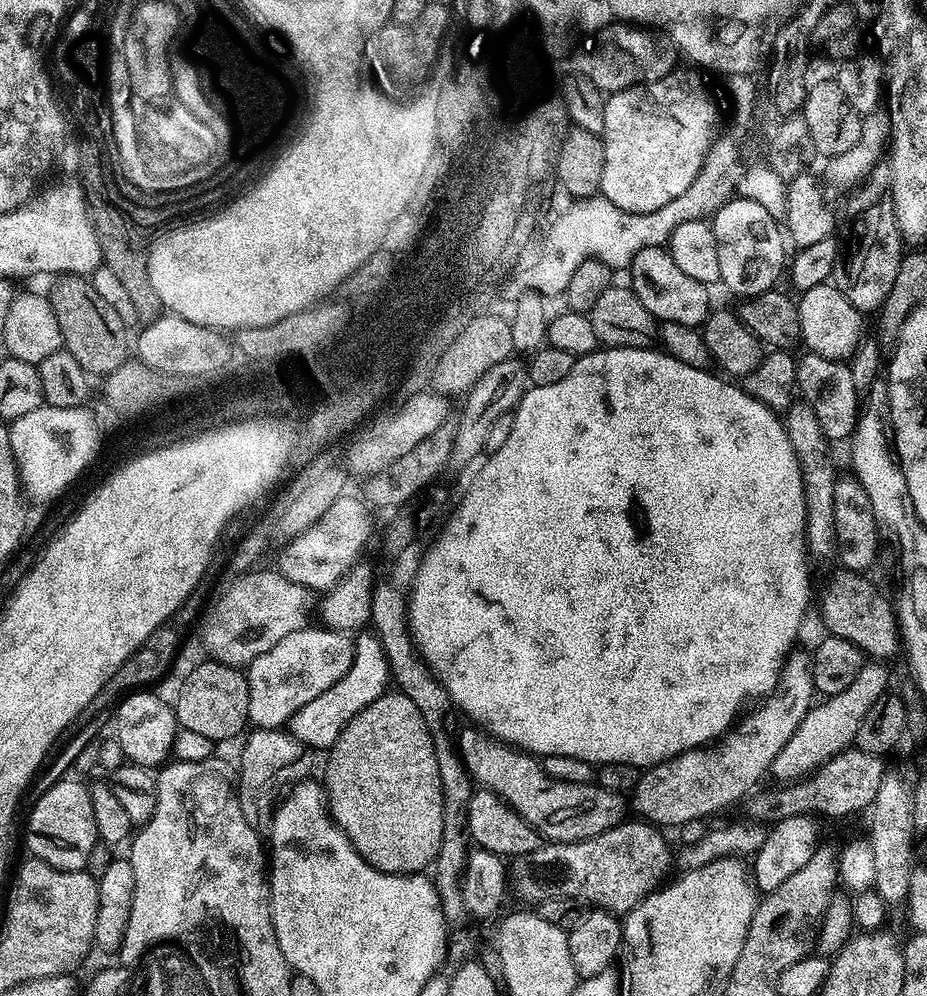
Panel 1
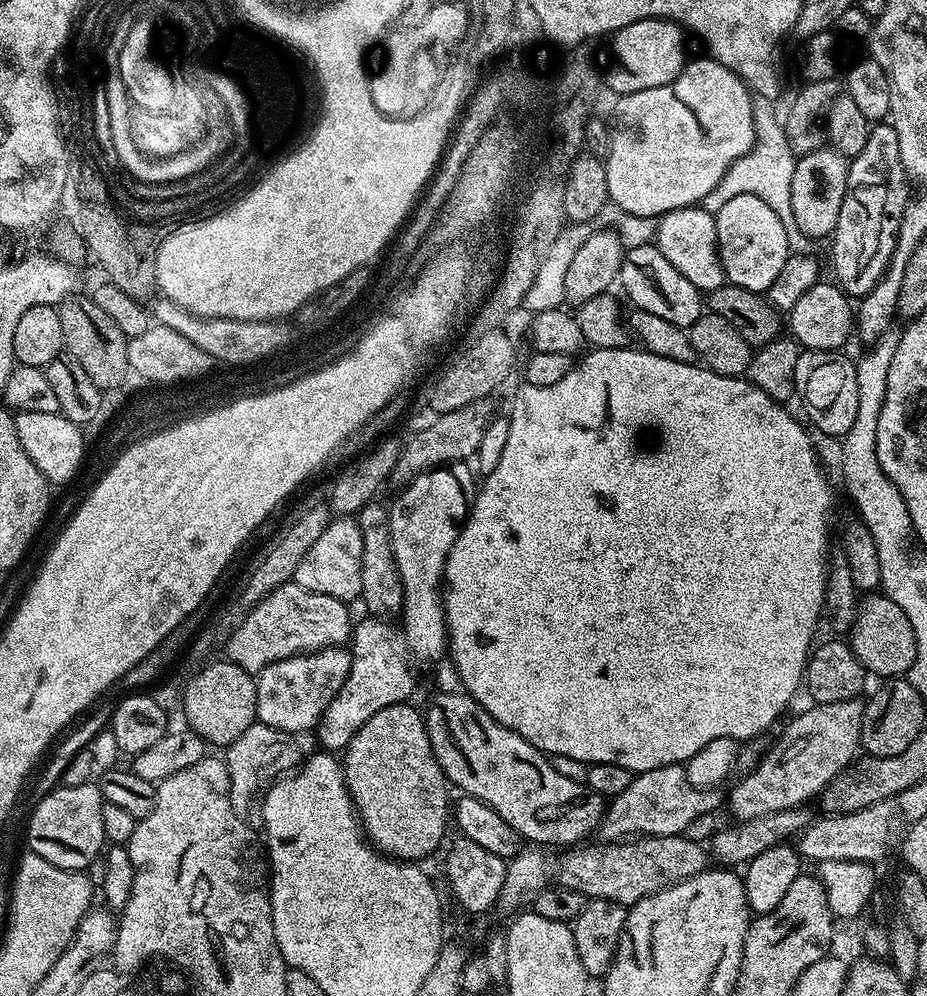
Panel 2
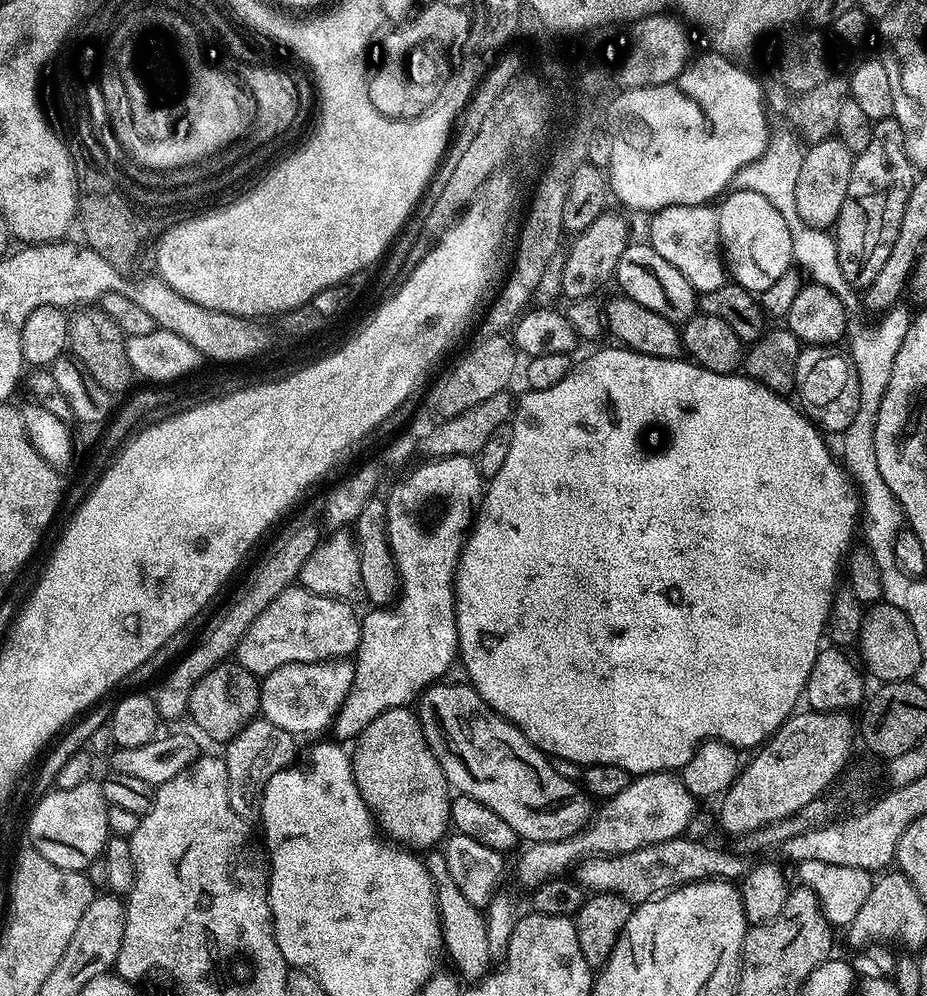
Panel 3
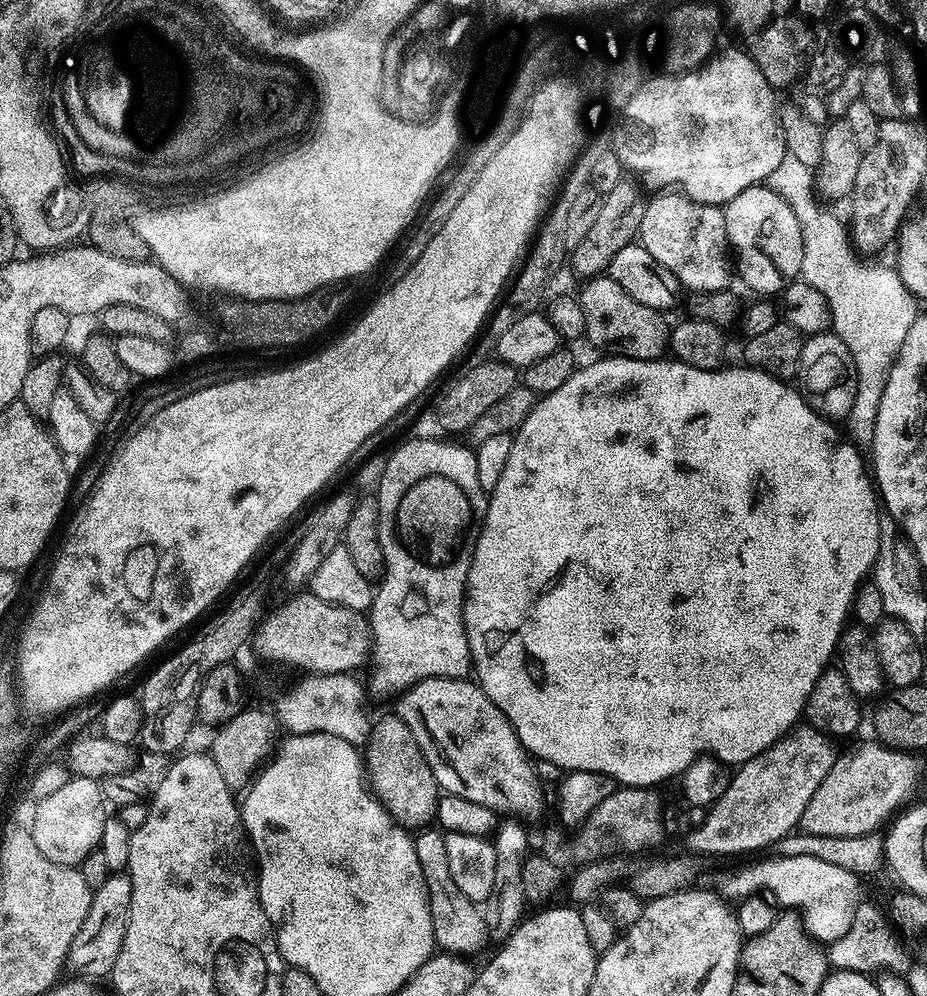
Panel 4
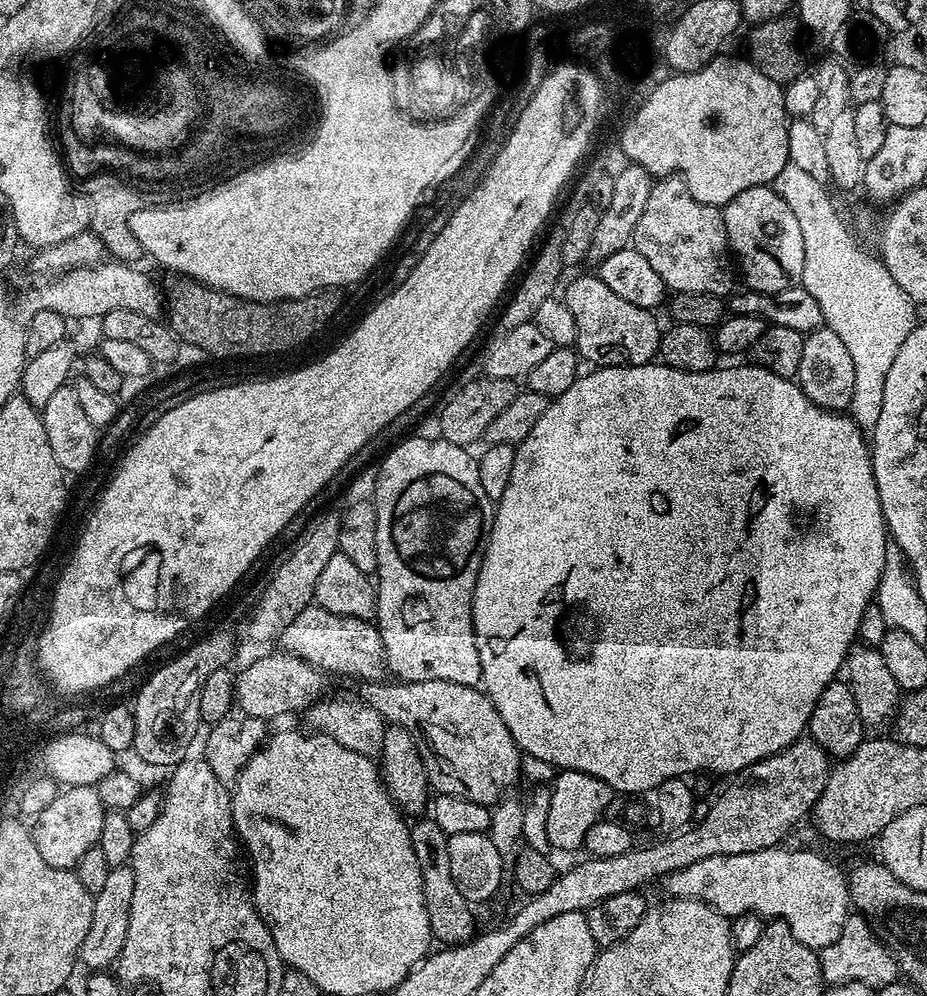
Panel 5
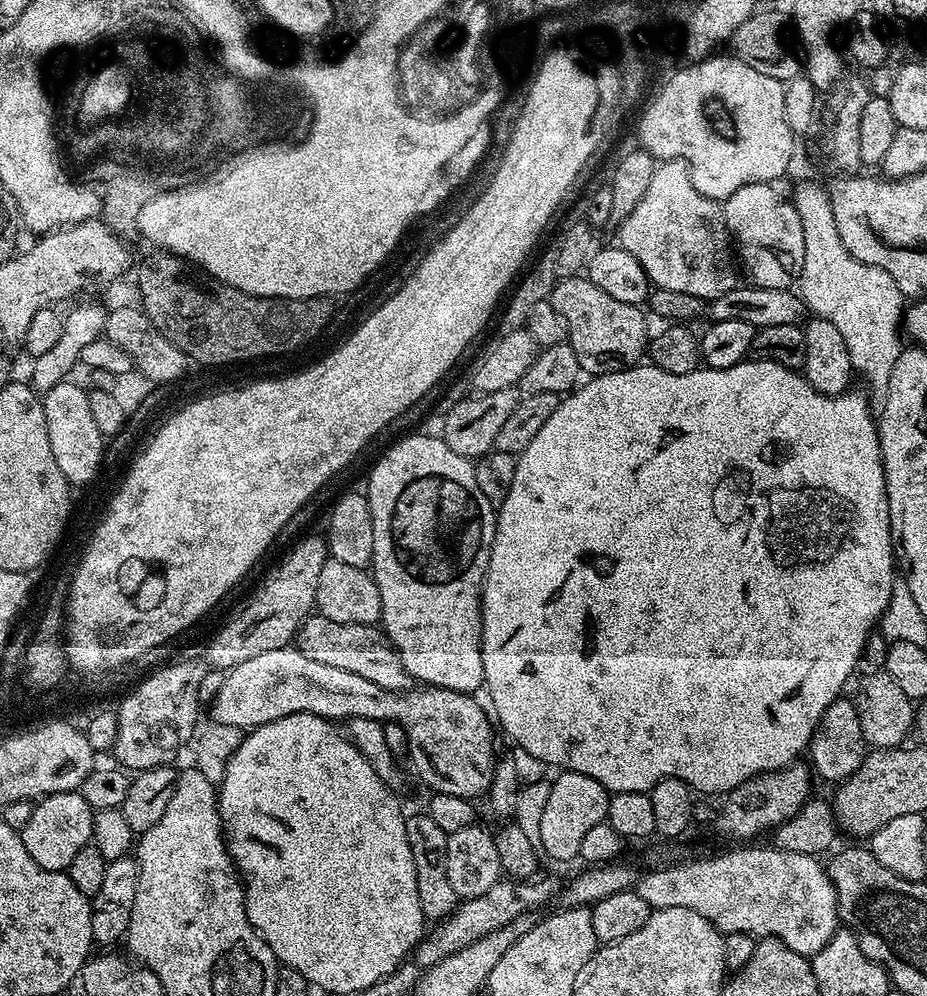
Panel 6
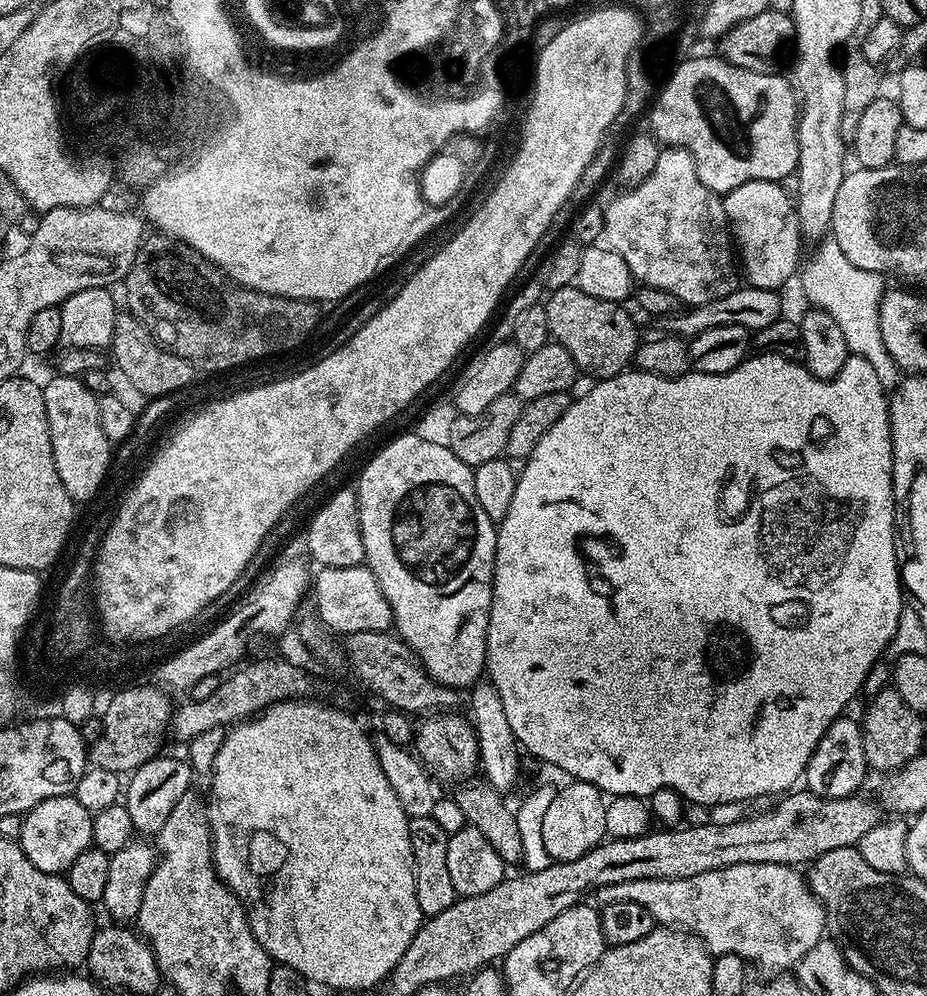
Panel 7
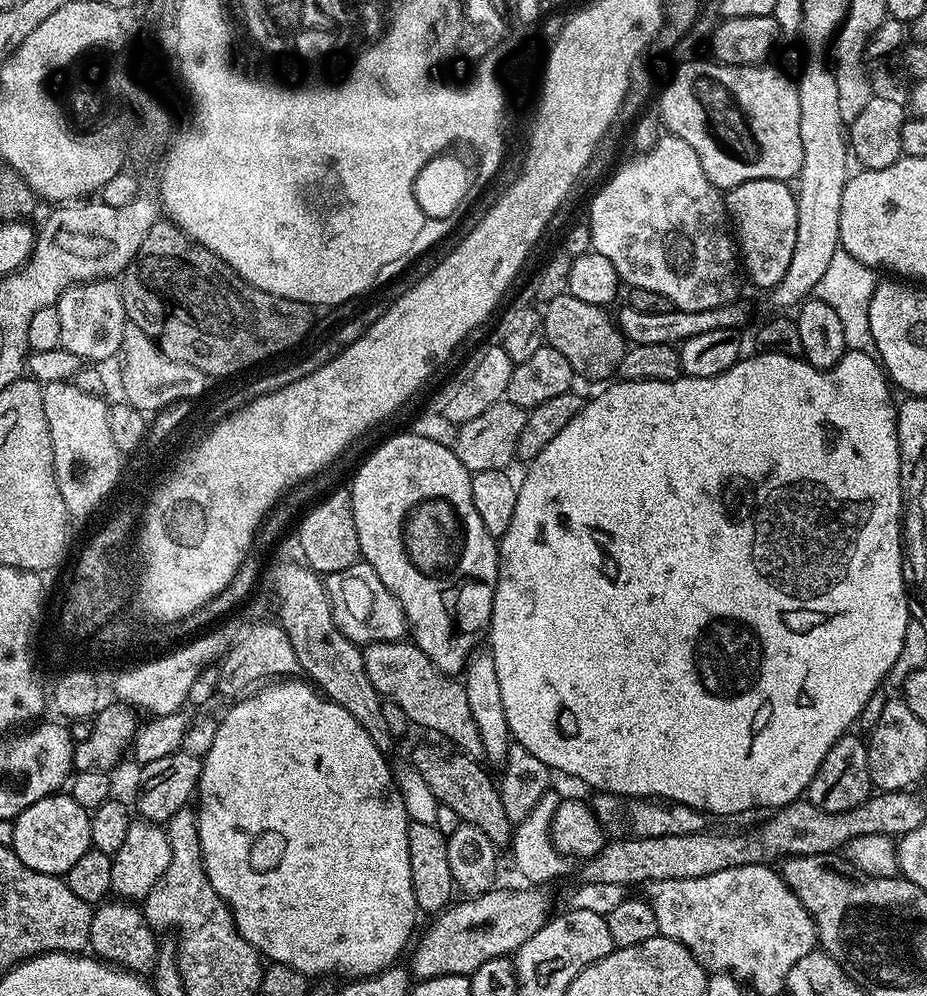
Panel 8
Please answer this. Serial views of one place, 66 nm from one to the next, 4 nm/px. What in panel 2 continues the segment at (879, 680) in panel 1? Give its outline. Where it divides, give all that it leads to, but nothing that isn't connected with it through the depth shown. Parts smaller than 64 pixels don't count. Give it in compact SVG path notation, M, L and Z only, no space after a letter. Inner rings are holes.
M857 698L808 706L805 712L798 713L773 742L772 749L744 772L744 780L738 781L732 793L726 796L726 808L728 804L732 811L731 819L739 822L774 814L778 810L798 808L811 796L812 799L819 797L828 783L857 759L856 752L861 751L860 727L864 706L865 701Z

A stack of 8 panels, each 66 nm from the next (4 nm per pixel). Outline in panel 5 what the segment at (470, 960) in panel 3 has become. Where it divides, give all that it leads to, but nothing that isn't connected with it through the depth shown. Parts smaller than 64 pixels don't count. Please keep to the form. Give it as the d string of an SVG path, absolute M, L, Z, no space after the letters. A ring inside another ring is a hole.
M420 818L410 828L410 842L414 846L414 858L418 858L418 866L422 870L422 894L426 914L430 918L432 935L441 945L455 946L465 944L477 935L476 920L472 917L473 905L458 890L454 882L454 874L450 874L450 846L448 836L431 818Z

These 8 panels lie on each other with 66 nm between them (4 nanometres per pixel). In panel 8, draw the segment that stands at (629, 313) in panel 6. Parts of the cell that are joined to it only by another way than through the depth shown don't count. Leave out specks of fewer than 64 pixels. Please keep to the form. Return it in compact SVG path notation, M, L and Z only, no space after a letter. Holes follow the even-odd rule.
M567 294L543 305L544 339L547 347L558 350L558 354L570 362L577 377L585 376L588 380L608 382L617 375L626 351L626 341L619 323L608 311L607 307L582 302L582 298Z

